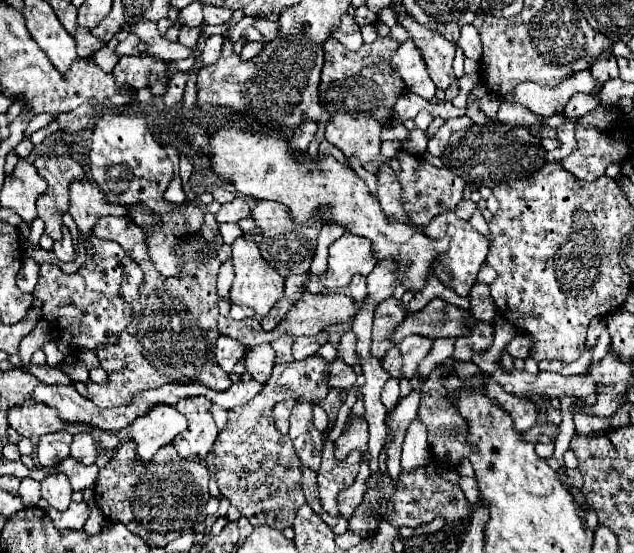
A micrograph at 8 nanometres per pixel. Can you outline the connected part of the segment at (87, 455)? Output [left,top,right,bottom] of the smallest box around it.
[70,433,98,465]

